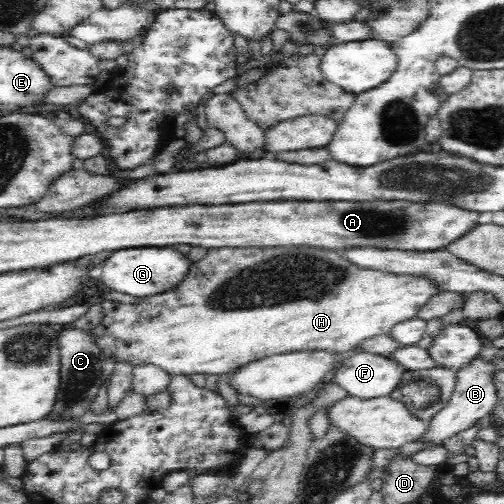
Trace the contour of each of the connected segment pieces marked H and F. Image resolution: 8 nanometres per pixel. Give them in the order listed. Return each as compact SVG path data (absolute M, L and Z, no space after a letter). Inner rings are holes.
M242 246L242 248L208 248L206 256L198 262L191 263L189 272L174 287L166 292L156 293L152 296L136 298L136 306L126 306L126 303L102 302L106 318L104 322L92 329L91 332L97 336L98 345L102 347L106 358L112 358L114 362L124 359L132 365L142 363L157 364L164 367L170 375L181 374L218 374L226 377L236 374L240 368L268 358L289 352L303 351L304 349L328 349L328 351L346 352L356 349L358 344L370 340L373 336L388 335L396 324L411 320L421 312L424 304L442 292L442 285L434 281L430 275L412 275L412 273L394 273L382 271L382 269L365 269L347 260L343 254L335 250L317 248L316 246Z
M362 351L343 360L332 375L332 382L344 387L352 396L378 398L390 396L400 386L406 371L394 358Z

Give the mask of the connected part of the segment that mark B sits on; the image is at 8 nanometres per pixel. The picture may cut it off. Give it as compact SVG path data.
M479 355L457 368L457 381L455 382L450 400L430 420L428 432L422 436L422 439L426 437L428 441L434 443L434 446L430 446L429 448L443 445L445 438L475 425L477 420L492 413L493 408L500 399L496 392L496 383L494 382L496 380L496 372L498 370L496 370L495 359L484 360Z

